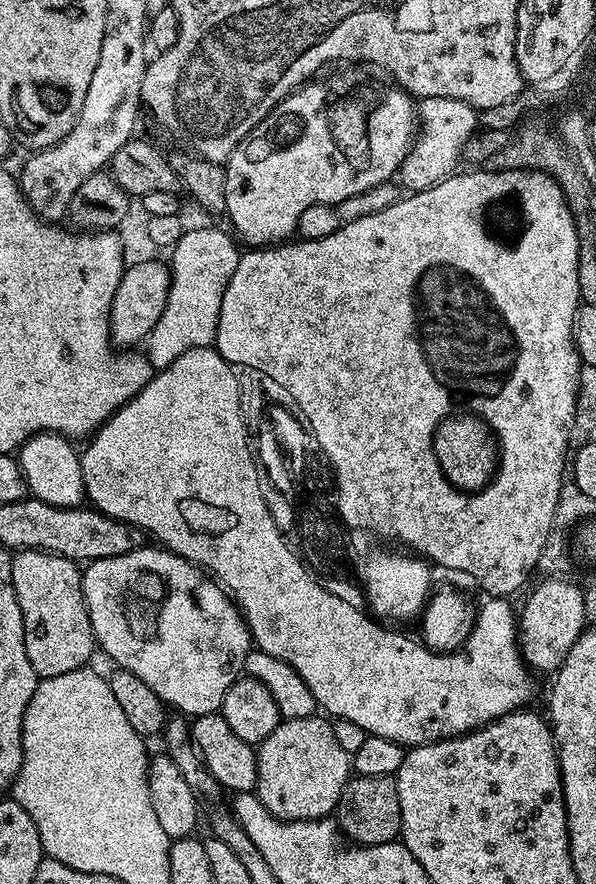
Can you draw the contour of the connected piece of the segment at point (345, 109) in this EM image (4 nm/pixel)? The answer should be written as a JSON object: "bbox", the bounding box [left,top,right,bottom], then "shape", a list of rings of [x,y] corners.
{"bbox":[224,72,418,249],"shape":[[[336,72],[325,80],[320,79],[313,79],[288,95],[251,136],[228,155],[224,170],[226,216],[236,227],[235,235],[253,249],[287,241],[300,215],[315,204],[335,206],[354,194],[389,183],[399,173],[418,135],[417,105],[413,97],[395,83],[367,84],[360,72]]]}

